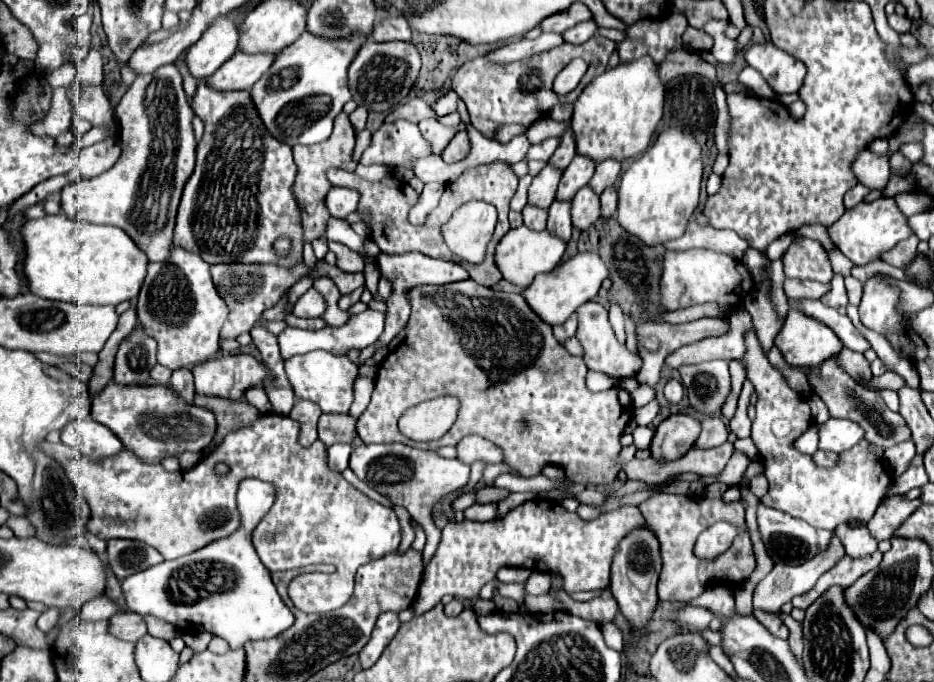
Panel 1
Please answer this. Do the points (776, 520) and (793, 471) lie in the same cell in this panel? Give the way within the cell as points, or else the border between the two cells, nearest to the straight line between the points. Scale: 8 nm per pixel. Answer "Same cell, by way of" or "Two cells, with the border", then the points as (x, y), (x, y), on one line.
Two cells, with the border (764, 502), (766, 507), (781, 510), (781, 512), (793, 516), (793, 518), (804, 520), (815, 528), (834, 532)

